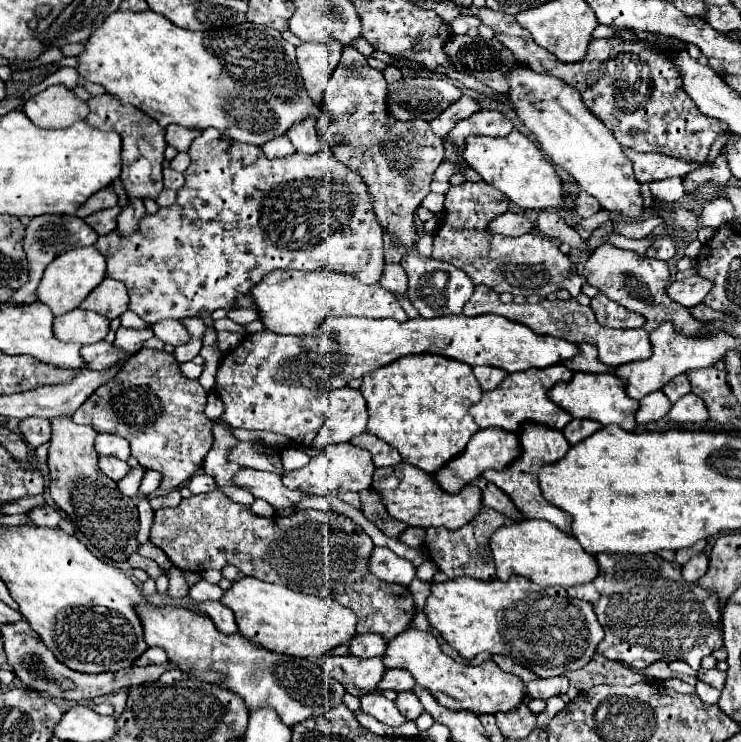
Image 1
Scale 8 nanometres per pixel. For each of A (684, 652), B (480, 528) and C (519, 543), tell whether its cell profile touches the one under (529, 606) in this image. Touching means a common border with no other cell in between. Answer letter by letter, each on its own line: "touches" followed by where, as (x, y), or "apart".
A: touches (593, 611)
B: touches (472, 577)
C: touches (531, 581)

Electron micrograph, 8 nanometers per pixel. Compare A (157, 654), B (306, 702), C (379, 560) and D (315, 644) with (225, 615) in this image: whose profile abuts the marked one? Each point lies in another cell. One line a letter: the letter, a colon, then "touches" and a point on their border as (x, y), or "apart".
A: apart
B: touches (213, 622)
C: apart
D: touches (233, 614)

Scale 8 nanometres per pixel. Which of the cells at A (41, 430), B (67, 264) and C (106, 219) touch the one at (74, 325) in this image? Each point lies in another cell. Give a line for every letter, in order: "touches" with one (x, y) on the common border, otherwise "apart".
A: apart
B: touches (67, 311)
C: apart

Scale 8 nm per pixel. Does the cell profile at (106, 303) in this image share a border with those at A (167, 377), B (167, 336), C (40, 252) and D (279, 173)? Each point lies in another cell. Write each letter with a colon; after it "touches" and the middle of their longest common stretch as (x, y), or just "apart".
A: apart
B: apart
C: apart
D: touches (125, 287)

